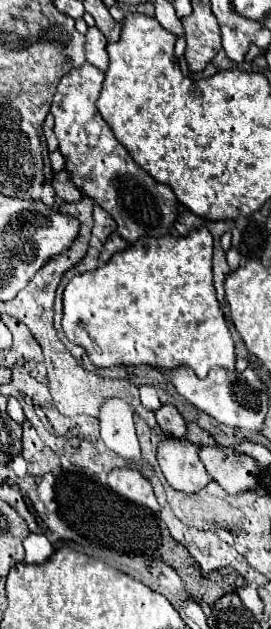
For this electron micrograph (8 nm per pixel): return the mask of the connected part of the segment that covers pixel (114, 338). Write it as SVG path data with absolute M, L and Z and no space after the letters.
M200 227L200 229L194 229L190 231L188 235L184 237L174 237L174 235L164 235L164 237L142 237L138 239L136 243L128 245L124 251L120 253L114 253L112 259L94 269L94 271L88 271L88 273L82 273L82 275L76 275L64 289L64 317L62 317L62 327L64 327L64 333L66 337L84 347L90 361L96 365L96 367L112 367L112 365L150 365L150 367L176 367L176 365L190 365L198 377L204 377L212 367L228 367L228 369L234 369L234 363L236 363L236 355L234 355L234 339L230 335L230 329L228 329L228 323L222 315L222 309L220 309L220 303L216 299L216 291L214 291L214 285L212 285L212 235L206 227Z

